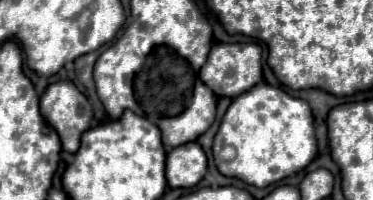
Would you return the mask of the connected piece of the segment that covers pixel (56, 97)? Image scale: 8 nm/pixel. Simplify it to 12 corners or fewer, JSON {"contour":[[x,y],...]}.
{"contour":[[72,81],[40,97],[62,149],[76,153],[92,107]]}

